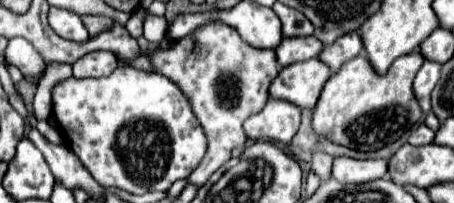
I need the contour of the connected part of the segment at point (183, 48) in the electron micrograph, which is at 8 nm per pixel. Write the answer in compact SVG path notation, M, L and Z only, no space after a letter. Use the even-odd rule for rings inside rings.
M207 25L179 39L173 49L159 51L153 59L159 73L179 85L205 131L207 153L191 177L187 177L193 185L205 185L207 179L231 157L231 151L247 143L243 121L261 111L269 101L269 85L279 73L275 51L251 49L251 45L227 25Z

